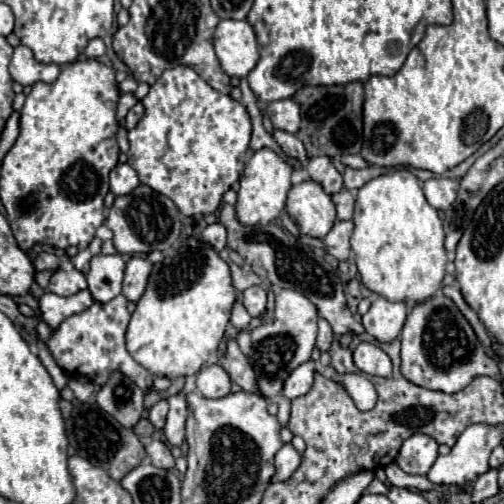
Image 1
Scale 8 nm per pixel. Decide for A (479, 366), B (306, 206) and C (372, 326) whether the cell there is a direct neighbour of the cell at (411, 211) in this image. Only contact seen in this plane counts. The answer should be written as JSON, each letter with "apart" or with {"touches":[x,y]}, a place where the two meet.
{"A":{"touches":[424,301]},"B":"apart","C":{"touches":[393,301]}}

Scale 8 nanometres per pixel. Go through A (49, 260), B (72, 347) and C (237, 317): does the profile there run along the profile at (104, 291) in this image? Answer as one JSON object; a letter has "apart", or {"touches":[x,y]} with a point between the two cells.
{"A":"apart","B":{"touches":[110,300]},"C":"apart"}

